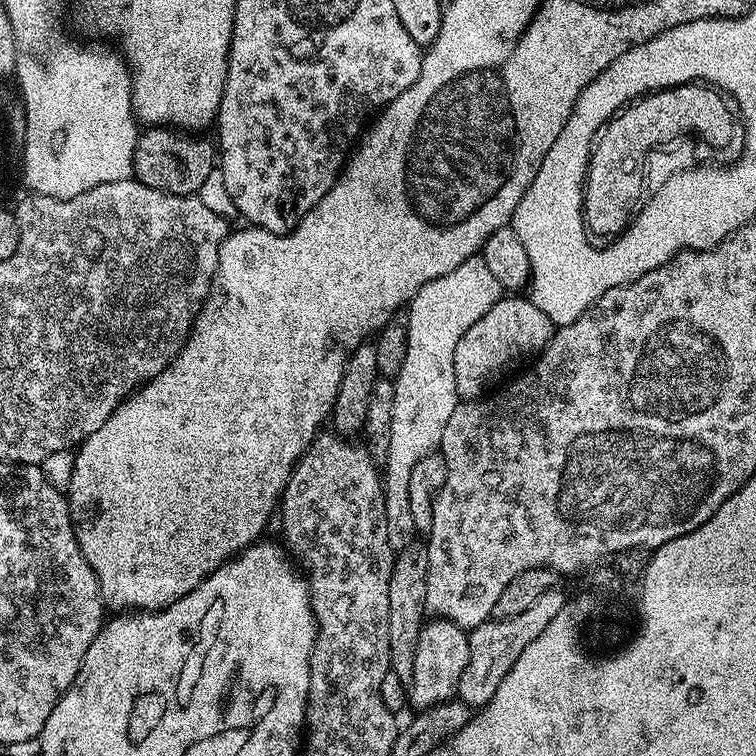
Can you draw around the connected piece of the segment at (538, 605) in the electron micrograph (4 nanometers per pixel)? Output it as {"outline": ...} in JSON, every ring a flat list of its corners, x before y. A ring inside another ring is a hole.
{"outline":[[559,587,546,590,530,610,522,610,522,614,511,616,505,620,487,620,482,626,471,629,468,632,468,641,470,642,470,662,466,662,466,670,462,670,462,678,458,681,458,690,456,696,462,703,467,704,474,710,479,710,494,698,498,686,502,686,502,678,510,674,514,662,518,662,518,654,550,626,550,622,557,616,558,610,566,602,566,596,560,593]]}

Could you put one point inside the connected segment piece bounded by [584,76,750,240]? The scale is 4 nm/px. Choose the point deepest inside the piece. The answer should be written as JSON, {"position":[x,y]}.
{"position":[660,118]}

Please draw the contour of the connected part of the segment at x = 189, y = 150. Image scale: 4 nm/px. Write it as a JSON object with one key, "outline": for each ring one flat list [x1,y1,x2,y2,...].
{"outline":[[148,126,137,135,134,148,132,175,140,183,154,190,162,190,175,196,195,196,202,184,218,164,218,148,215,143,203,140,203,135,189,134,167,126]]}

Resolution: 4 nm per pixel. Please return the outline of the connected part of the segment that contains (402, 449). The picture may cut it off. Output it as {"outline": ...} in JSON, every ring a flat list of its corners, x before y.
{"outline":[[481,255,471,256,466,262,452,270,442,278,428,282,419,288,418,294,408,305,408,336,406,360,402,370,395,377,394,414,390,418,390,446,382,464,382,483,384,485,384,513,388,519,388,536,393,545,404,546,416,532,414,518,410,514,410,474,414,466,426,458,426,454,437,451,442,442,442,430,446,430,446,422,450,422,450,414,460,403,457,394,457,379,454,376,454,351,462,334,478,319,482,318,490,306,497,303,502,296,500,283,494,274,487,269]]}

